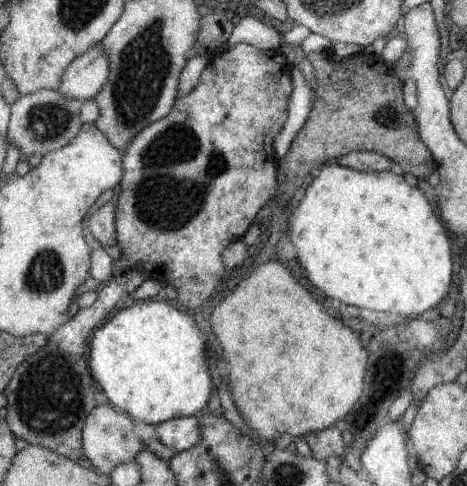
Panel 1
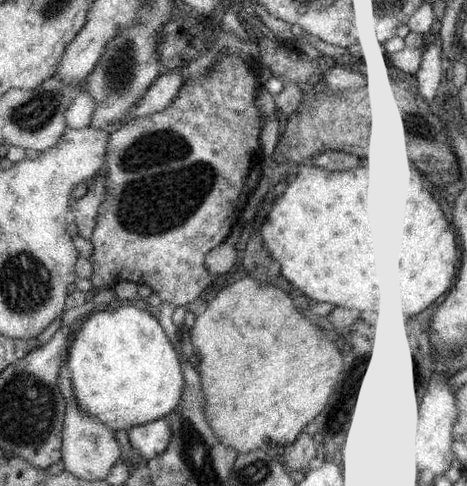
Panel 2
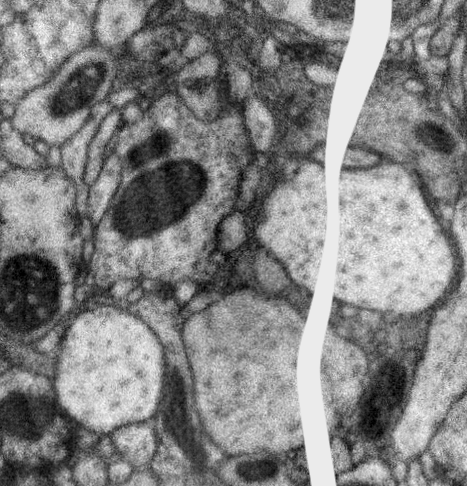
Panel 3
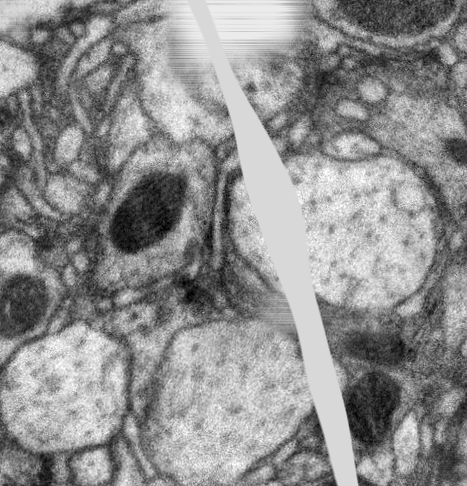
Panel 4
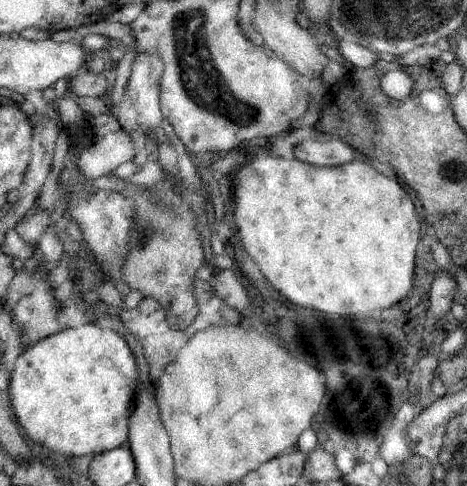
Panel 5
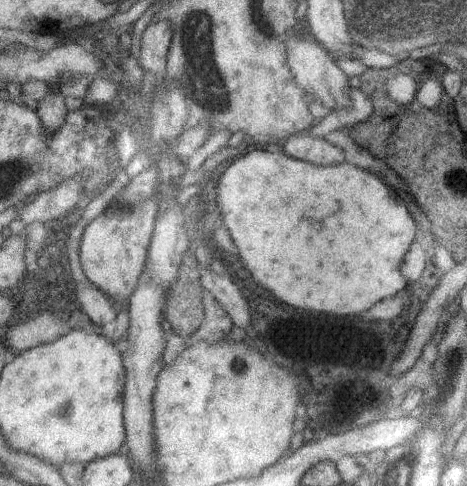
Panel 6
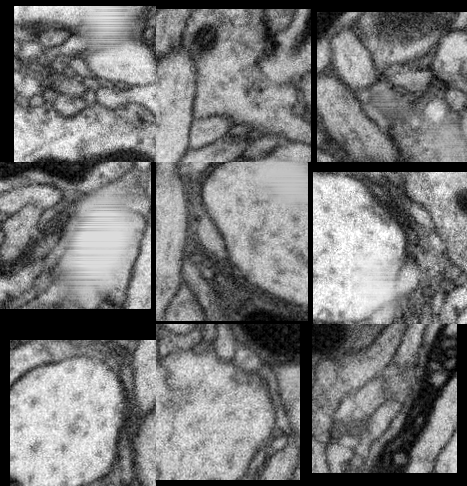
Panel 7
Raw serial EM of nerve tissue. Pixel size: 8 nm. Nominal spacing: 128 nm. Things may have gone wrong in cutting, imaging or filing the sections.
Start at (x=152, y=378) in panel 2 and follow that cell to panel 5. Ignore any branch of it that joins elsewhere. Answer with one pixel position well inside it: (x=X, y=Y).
(x=72, y=393)

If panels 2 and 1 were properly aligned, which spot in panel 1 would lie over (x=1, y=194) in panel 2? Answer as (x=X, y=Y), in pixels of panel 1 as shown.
(x=26, y=193)

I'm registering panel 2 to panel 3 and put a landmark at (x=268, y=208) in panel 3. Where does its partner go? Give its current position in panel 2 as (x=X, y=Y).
(x=261, y=208)

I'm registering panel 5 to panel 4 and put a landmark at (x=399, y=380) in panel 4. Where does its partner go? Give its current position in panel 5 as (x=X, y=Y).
(x=396, y=381)

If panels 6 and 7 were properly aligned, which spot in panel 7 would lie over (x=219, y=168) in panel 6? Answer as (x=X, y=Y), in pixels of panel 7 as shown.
(x=215, y=164)

